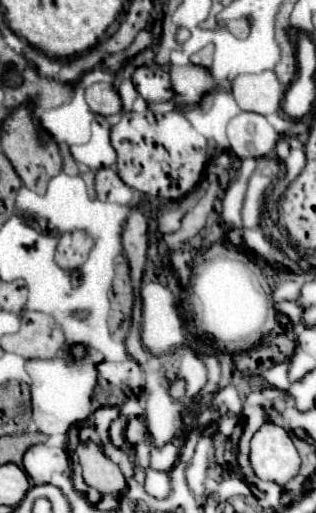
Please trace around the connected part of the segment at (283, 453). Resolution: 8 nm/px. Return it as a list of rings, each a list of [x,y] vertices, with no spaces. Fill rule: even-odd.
[[[266,421],[250,441],[250,463],[260,479],[286,485],[298,473],[300,457],[288,431]]]

